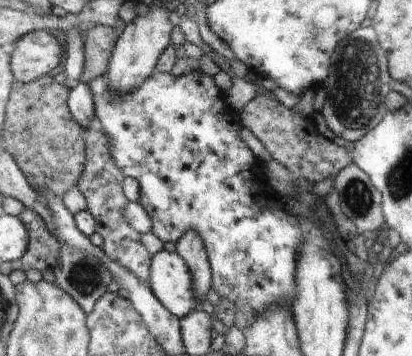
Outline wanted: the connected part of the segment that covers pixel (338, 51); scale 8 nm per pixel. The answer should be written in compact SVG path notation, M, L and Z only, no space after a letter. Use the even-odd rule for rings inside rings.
M370 24L358 28L338 42L332 52L329 66L330 74L324 82L326 100L322 111L324 122L335 136L356 142L366 132L370 132L387 113L386 95L390 92L390 68L386 52L380 48L374 28Z

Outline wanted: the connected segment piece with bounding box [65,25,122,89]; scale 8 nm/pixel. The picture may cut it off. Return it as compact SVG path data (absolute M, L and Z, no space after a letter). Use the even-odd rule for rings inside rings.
M108 25L96 26L85 33L87 60L84 76L78 82L67 80L65 84L73 89L81 82L94 82L110 72L110 60L112 60L114 49L121 39L121 33L121 30Z

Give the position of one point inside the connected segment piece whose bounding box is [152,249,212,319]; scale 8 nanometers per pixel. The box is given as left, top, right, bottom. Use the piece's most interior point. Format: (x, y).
(172, 280)

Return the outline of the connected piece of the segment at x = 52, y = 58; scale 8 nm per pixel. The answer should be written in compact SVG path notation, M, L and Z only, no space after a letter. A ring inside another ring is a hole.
M34 31L23 36L11 57L17 80L29 83L48 76L66 61L65 50L50 31Z

